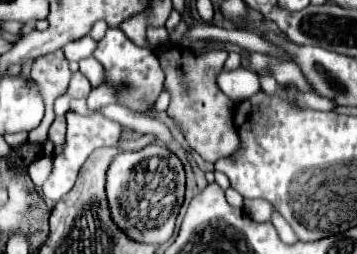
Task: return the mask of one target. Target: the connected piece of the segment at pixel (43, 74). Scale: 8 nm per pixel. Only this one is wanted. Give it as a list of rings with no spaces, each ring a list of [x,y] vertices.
[[[58,49],[54,53],[34,59],[30,77],[42,87],[45,114],[40,125],[29,133],[28,142],[43,143],[47,139],[49,128],[55,119],[54,99],[68,91],[68,85],[72,79],[72,71],[68,67],[68,59],[64,57],[64,51]]]

